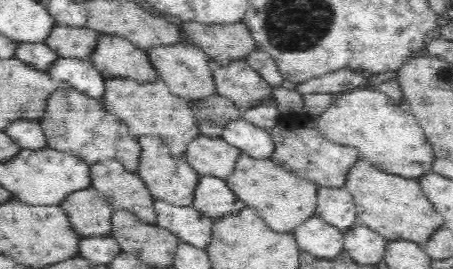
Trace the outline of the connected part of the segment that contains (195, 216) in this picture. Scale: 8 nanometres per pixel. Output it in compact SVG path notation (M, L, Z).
M155 200L156 224L177 235L182 242L205 249L212 239L213 218L206 217L192 205L178 207Z

